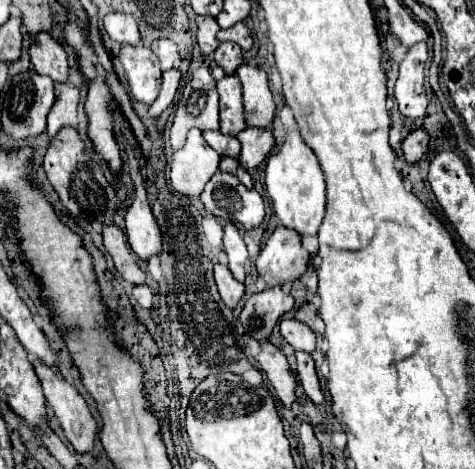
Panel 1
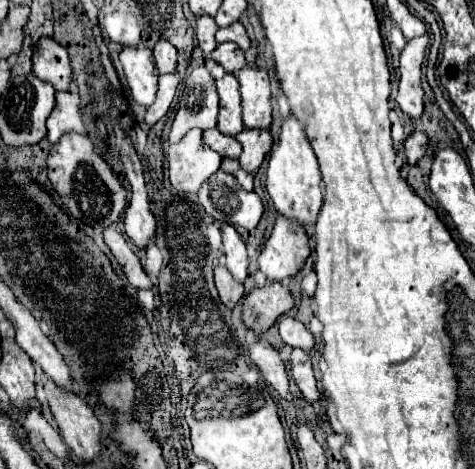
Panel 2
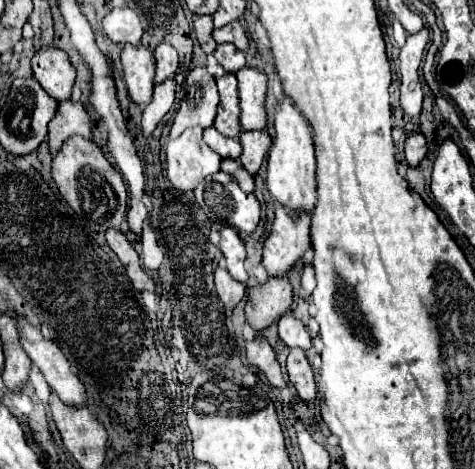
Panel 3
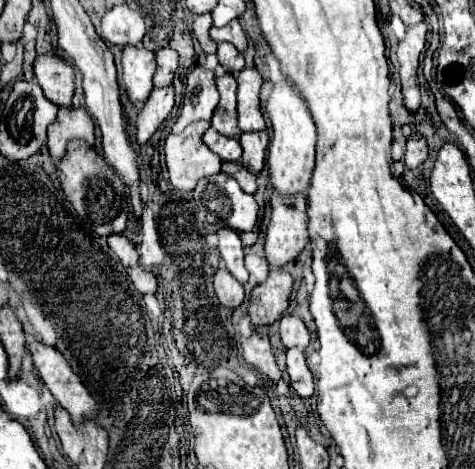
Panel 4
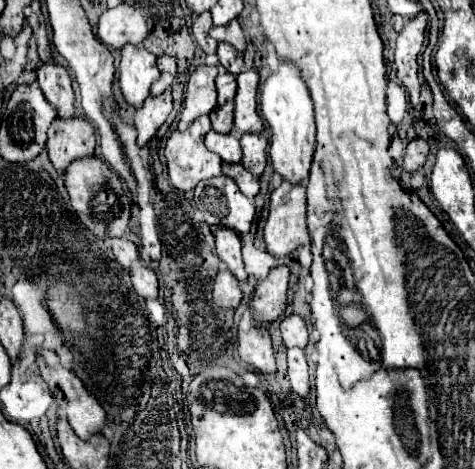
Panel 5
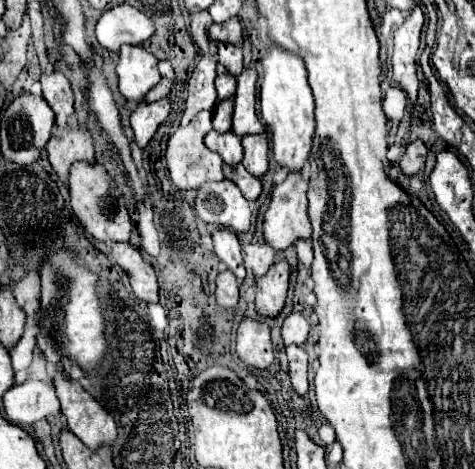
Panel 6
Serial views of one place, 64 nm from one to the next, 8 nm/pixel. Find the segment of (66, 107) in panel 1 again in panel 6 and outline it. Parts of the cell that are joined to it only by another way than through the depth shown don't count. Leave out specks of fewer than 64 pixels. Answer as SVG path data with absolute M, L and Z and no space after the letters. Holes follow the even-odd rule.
M86 126L78 128L52 128L52 136L46 144L48 160L60 180L68 180L68 170L74 162L94 162L94 140Z

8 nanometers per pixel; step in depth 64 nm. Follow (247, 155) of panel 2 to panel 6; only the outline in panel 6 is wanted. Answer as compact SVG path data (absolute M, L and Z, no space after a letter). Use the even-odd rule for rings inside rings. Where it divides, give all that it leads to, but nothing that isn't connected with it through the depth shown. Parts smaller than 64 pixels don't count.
M266 134L256 136L242 136L242 148L244 148L244 160L242 164L248 166L248 172L254 176L262 176L268 170L268 138Z

